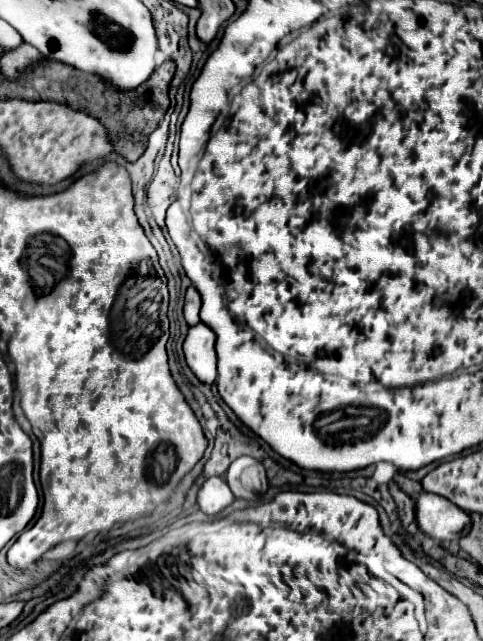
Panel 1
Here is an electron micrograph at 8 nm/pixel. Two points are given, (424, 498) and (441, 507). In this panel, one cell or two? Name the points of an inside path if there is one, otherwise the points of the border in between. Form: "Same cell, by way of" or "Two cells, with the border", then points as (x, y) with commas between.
Same cell, by way of (432, 507)

